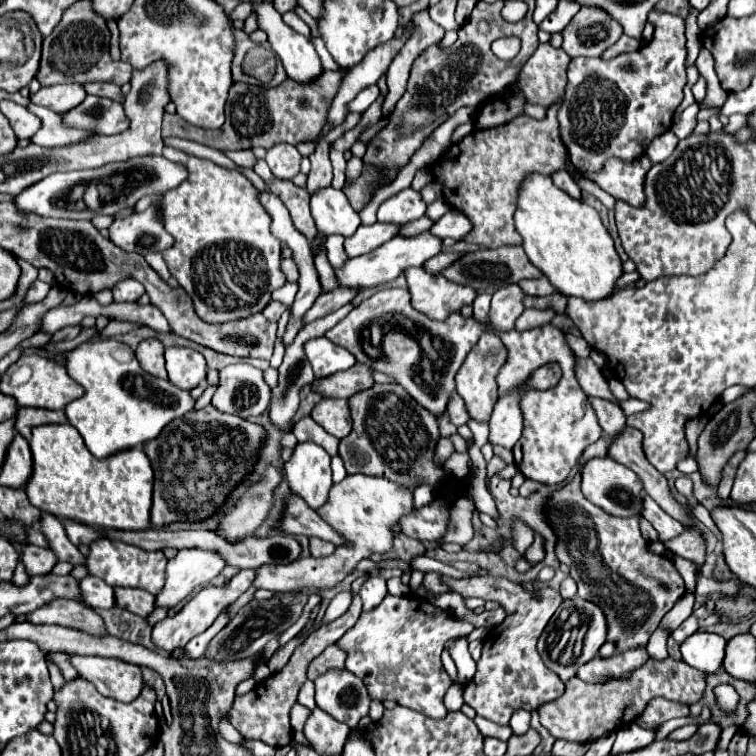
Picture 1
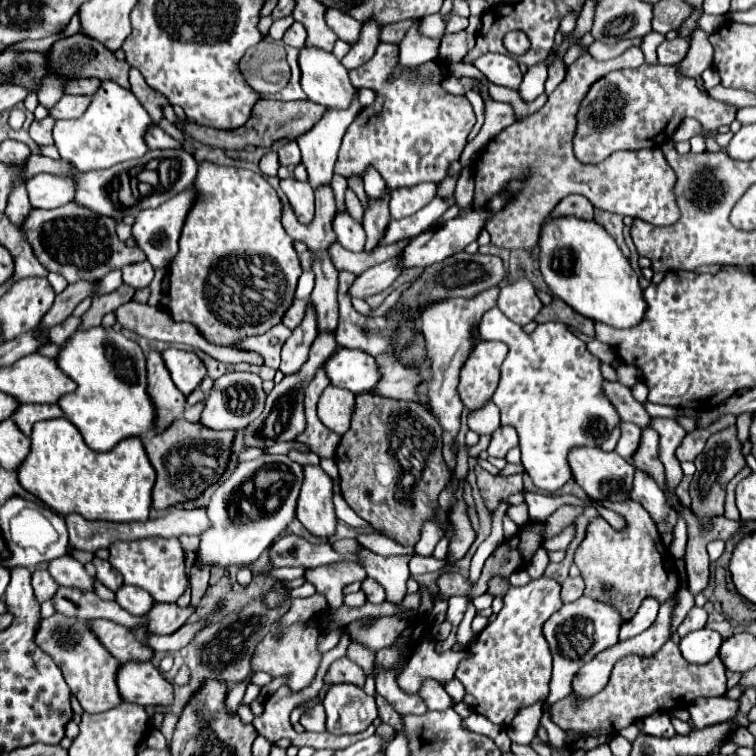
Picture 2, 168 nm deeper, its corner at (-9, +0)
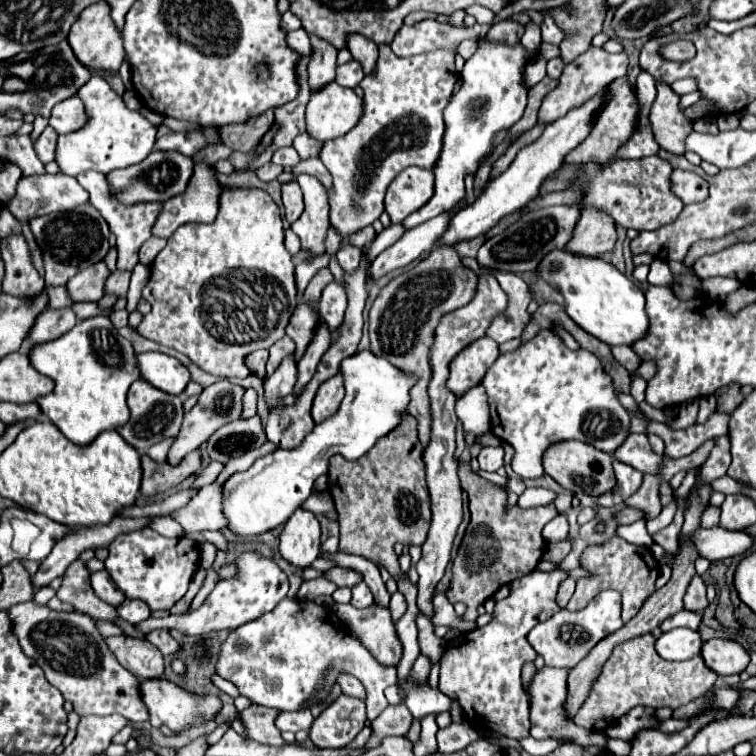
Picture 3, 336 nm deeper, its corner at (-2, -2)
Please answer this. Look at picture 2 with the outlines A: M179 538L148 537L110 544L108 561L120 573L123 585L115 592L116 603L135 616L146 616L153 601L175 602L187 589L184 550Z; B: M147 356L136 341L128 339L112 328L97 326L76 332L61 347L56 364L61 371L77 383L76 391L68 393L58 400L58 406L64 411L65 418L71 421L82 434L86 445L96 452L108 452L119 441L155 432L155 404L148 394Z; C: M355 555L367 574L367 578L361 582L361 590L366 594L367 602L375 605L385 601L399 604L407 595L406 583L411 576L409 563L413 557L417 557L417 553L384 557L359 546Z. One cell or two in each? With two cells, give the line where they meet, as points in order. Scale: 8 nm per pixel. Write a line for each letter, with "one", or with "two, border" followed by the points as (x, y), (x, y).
A: two, border (123, 585), (131, 584), (142, 588), (153, 600)
B: one
C: two, border (367, 576), (373, 577), (383, 587), (385, 600)

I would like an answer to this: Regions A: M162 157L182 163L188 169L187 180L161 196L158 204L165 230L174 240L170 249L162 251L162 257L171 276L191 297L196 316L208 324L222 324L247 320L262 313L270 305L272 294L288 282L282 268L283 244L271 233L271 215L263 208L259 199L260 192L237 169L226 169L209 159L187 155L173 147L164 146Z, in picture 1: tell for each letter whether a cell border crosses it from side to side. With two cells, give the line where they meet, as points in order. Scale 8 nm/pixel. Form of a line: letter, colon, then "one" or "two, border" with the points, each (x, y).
A: one

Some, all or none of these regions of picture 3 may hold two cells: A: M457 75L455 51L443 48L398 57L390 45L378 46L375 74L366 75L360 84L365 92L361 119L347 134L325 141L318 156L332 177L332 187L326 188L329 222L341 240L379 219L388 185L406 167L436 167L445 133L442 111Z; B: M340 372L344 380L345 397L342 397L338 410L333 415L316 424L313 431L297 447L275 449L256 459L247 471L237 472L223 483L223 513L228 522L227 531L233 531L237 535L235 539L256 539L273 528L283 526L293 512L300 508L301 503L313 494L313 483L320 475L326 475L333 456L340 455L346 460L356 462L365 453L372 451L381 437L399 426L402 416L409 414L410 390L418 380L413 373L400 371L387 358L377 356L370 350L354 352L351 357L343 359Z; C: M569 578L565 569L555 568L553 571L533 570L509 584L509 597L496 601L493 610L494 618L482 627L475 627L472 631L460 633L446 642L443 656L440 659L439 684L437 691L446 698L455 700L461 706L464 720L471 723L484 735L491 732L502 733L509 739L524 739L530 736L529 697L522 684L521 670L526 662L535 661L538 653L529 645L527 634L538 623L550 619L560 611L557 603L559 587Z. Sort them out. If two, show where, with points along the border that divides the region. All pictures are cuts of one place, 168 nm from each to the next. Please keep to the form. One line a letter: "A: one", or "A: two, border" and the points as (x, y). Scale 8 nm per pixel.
A: one
B: one
C: one

